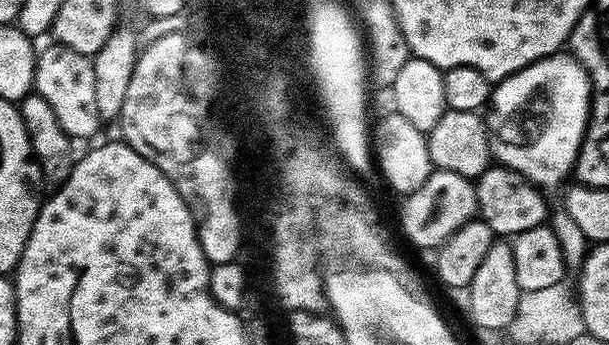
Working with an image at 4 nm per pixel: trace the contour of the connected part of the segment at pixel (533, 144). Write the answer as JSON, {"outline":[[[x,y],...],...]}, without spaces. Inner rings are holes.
{"outline":[[[568,51],[551,53],[548,57],[522,67],[522,71],[495,82],[486,106],[488,142],[493,158],[505,169],[512,169],[522,175],[541,191],[556,188],[559,190],[573,176],[580,144],[584,132],[588,130],[592,99],[592,80],[588,78],[588,73],[581,67],[580,62]]]}

